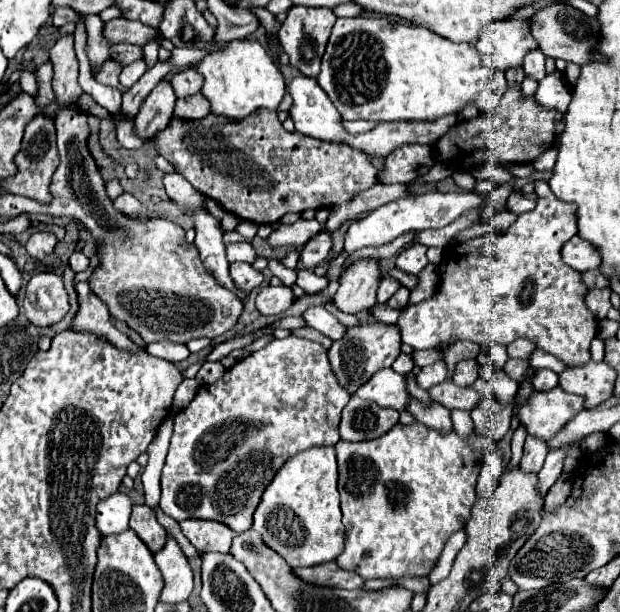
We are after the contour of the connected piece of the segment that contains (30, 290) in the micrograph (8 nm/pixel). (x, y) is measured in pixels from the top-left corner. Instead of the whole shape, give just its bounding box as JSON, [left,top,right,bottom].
[24,272,70,328]

